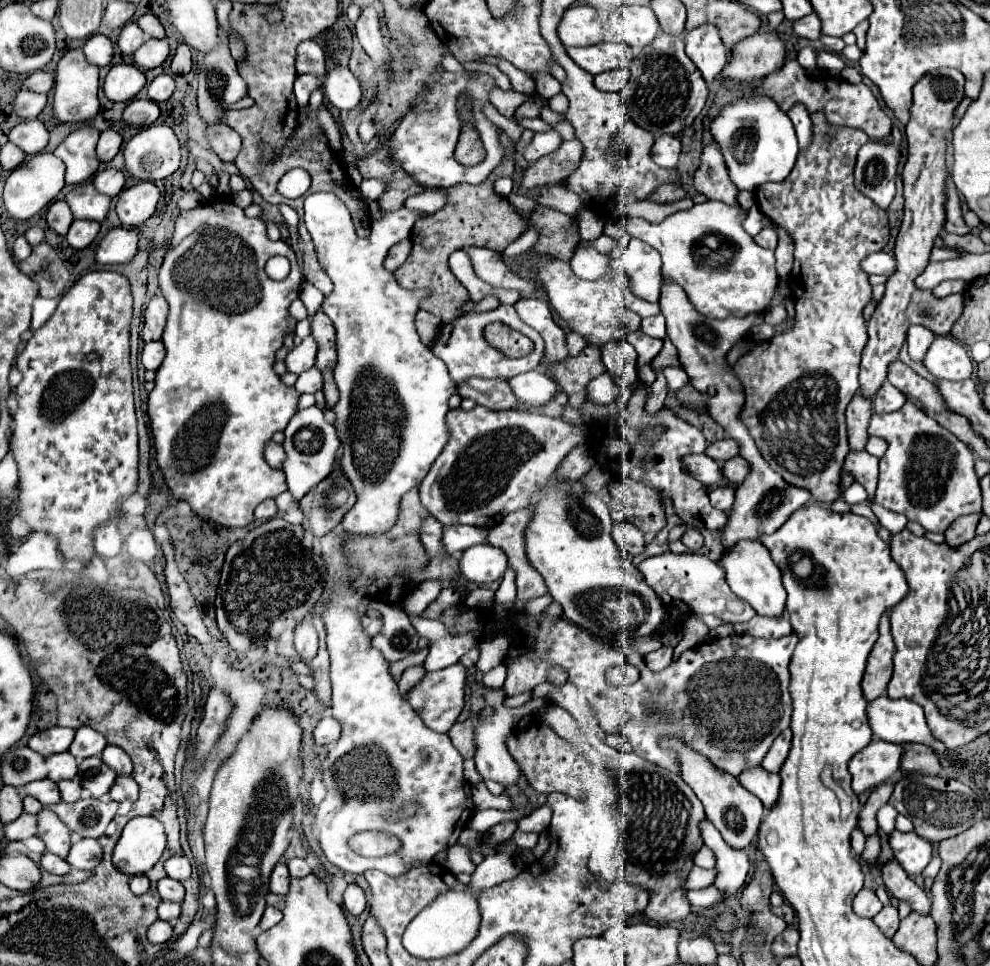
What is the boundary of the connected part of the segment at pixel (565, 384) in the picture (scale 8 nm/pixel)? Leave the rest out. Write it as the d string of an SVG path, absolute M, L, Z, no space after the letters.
M587 346L579 356L565 358L565 362L557 362L553 366L553 380L561 386L561 390L569 396L569 406L563 412L563 418L581 424L579 406L587 400L587 384L605 372L605 364L601 362L601 350L597 346Z

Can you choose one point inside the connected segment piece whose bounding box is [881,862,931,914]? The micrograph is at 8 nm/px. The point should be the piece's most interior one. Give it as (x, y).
(897, 882)

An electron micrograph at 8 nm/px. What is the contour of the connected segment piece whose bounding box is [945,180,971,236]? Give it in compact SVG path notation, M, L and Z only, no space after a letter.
M949 180L947 184L947 224L945 230L953 232L953 234L971 234L971 228L963 222L961 216L961 208L959 208L959 196L957 196L957 188L953 186L953 182Z

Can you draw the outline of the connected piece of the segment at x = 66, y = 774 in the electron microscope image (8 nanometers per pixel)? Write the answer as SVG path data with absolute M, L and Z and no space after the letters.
M61 752L61 754L53 754L47 760L47 768L49 774L47 778L53 782L61 782L61 780L73 780L77 776L77 760L69 754L69 752Z

